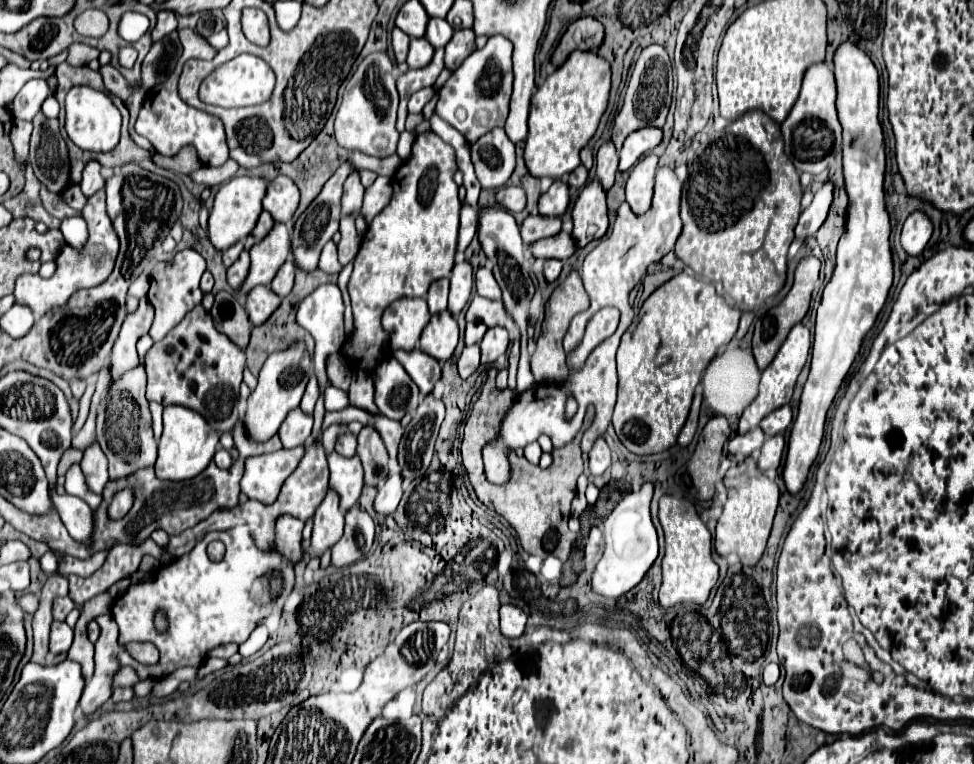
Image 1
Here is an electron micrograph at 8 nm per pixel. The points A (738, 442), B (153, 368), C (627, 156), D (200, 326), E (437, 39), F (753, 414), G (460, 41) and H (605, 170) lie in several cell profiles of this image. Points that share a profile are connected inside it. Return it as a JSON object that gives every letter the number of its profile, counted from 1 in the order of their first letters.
{"A":1,"B":2,"C":3,"D":2,"E":4,"F":5,"G":6,"H":7}

